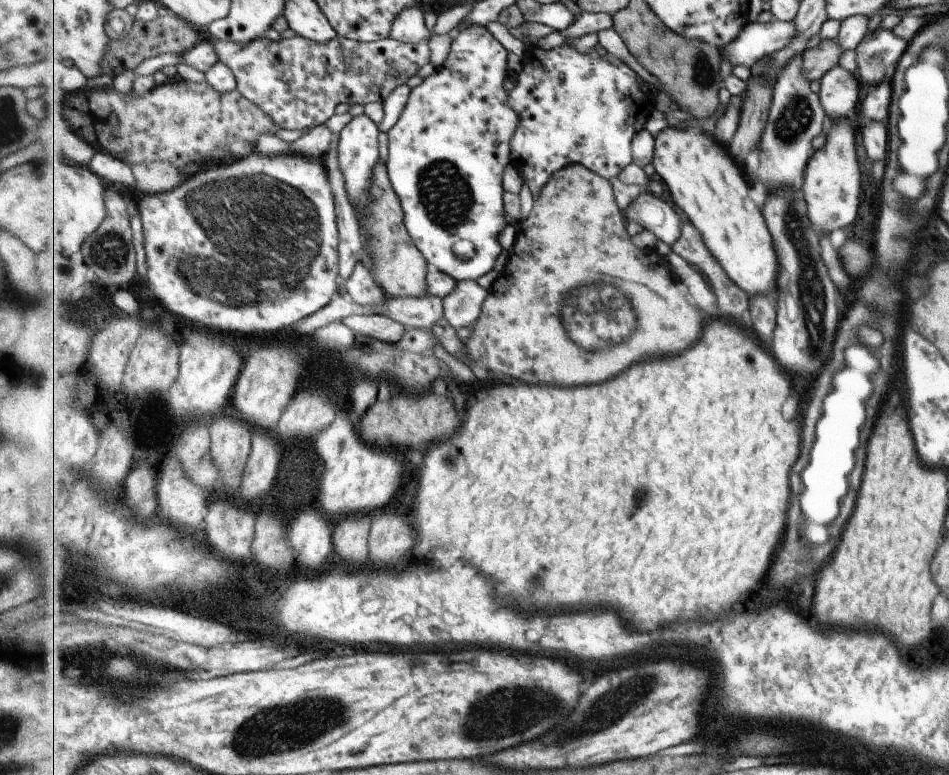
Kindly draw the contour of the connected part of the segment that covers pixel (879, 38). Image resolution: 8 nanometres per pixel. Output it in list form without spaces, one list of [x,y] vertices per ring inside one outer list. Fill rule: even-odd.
[[[879,26],[867,32],[854,48],[857,68],[855,76],[858,81],[869,86],[877,86],[885,78],[887,66],[893,66],[903,54],[907,41],[895,36],[892,30]]]

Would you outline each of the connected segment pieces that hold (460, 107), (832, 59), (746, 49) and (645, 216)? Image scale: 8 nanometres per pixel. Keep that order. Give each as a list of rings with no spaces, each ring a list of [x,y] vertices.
[[[469,25],[454,39],[445,64],[412,89],[401,118],[388,132],[388,173],[401,198],[409,234],[428,264],[458,281],[485,276],[503,252],[499,234],[508,224],[503,208],[503,178],[507,166],[513,164],[511,140],[520,123],[520,116],[510,104],[510,93],[505,90],[505,78],[510,74],[507,51],[486,25]]]
[[[837,37],[833,40],[821,40],[818,45],[804,52],[803,76],[809,76],[809,82],[819,80],[823,73],[837,65],[841,50],[837,47]]]
[[[775,19],[771,23],[763,24],[758,20],[744,26],[738,37],[729,46],[721,48],[721,56],[731,67],[747,66],[753,68],[755,62],[763,60],[774,52],[787,48],[797,34],[795,19],[781,21]]]
[[[644,190],[625,210],[629,222],[654,232],[660,240],[673,246],[681,235],[681,220],[668,197],[658,197]]]

